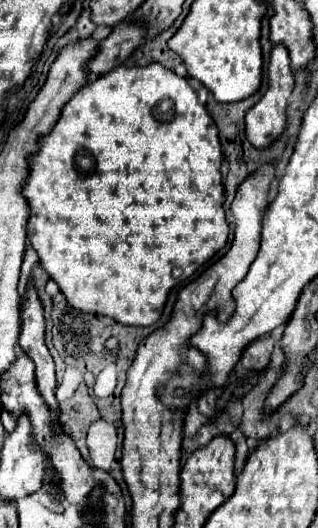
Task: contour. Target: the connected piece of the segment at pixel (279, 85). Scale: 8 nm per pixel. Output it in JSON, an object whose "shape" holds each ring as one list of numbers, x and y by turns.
{"shape":[[273,45,267,75,269,75,269,87,267,87,265,95,261,97,259,103,255,103,249,109,249,113,245,117,245,123,247,123,247,139,255,147,267,147,269,143,273,143,283,133,285,123,287,123,285,109,287,109,287,101,289,101,289,95,293,91,295,81,293,81,293,71,291,71,291,65,289,65,289,53,287,53,285,45]]}

